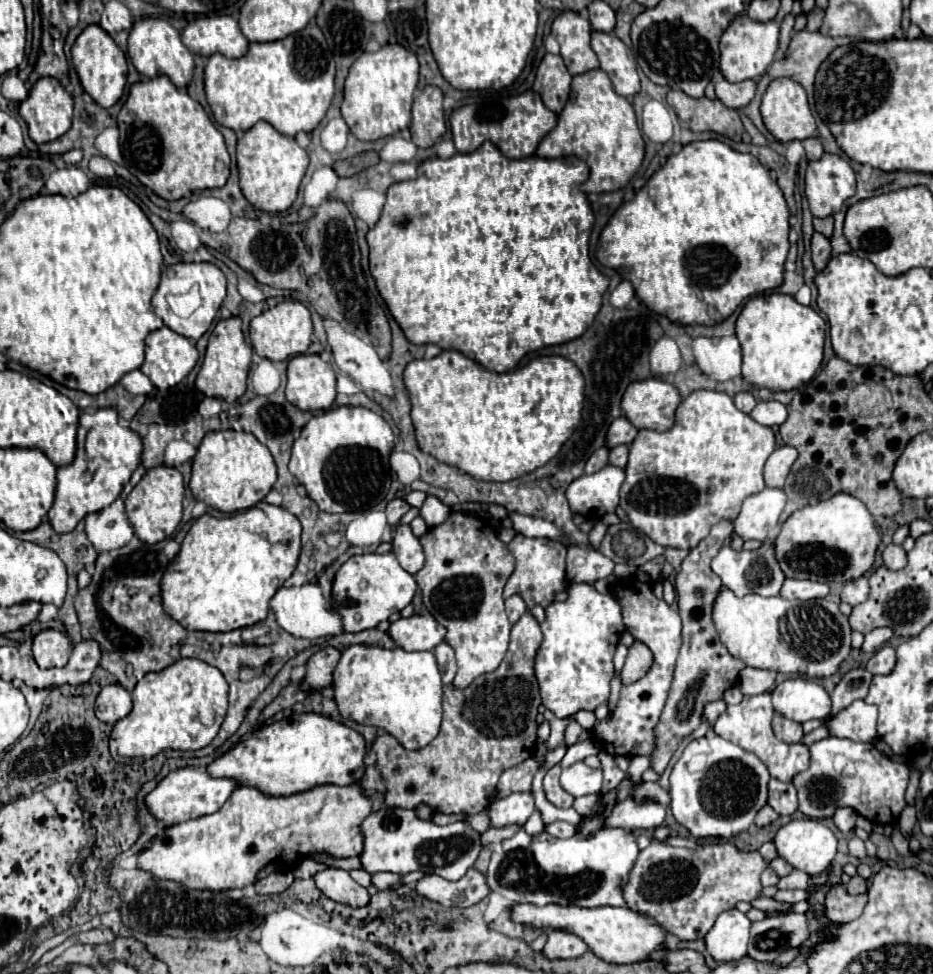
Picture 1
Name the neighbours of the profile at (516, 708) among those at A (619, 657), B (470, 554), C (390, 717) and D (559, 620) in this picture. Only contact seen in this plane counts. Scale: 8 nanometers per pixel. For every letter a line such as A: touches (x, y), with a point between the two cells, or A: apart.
A: apart
B: touches (490, 671)
C: touches (430, 741)
D: touches (534, 661)

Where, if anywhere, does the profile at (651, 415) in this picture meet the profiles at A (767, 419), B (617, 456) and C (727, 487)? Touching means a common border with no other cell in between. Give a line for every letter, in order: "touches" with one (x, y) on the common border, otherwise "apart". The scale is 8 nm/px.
A: apart
B: apart
C: touches (670, 427)

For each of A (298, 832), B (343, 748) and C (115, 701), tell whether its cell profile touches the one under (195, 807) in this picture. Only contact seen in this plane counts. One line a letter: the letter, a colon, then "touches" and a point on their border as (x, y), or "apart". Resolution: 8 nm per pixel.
A: touches (204, 815)
B: touches (221, 777)
C: apart

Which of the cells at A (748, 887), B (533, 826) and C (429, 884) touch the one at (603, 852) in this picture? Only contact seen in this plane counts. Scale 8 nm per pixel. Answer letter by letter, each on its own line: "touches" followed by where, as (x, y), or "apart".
A: touches (628, 877)
B: touches (530, 835)
C: touches (486, 882)

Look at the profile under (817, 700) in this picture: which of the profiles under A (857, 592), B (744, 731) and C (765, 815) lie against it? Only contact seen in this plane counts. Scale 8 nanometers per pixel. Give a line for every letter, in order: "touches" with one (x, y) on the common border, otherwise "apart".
A: apart
B: touches (772, 702)
C: apart

